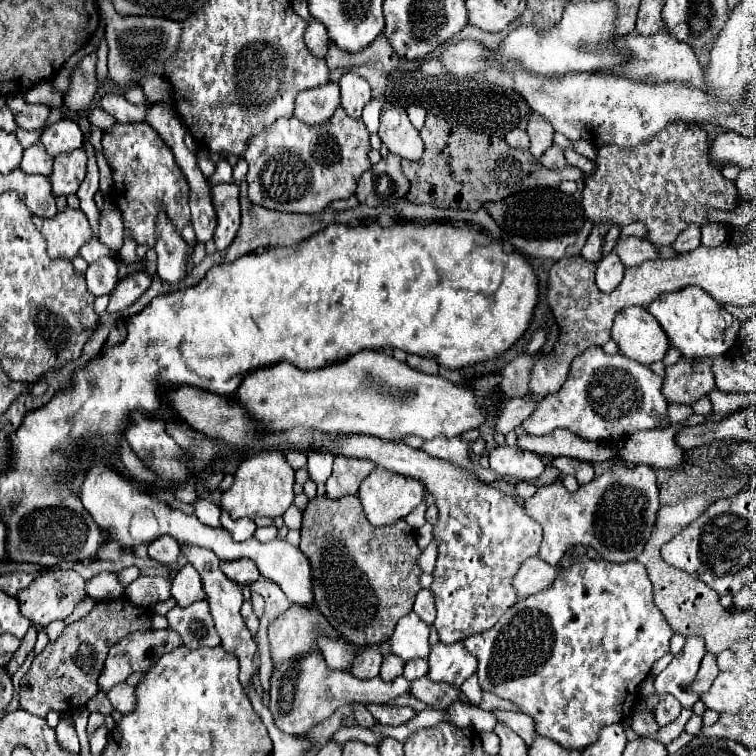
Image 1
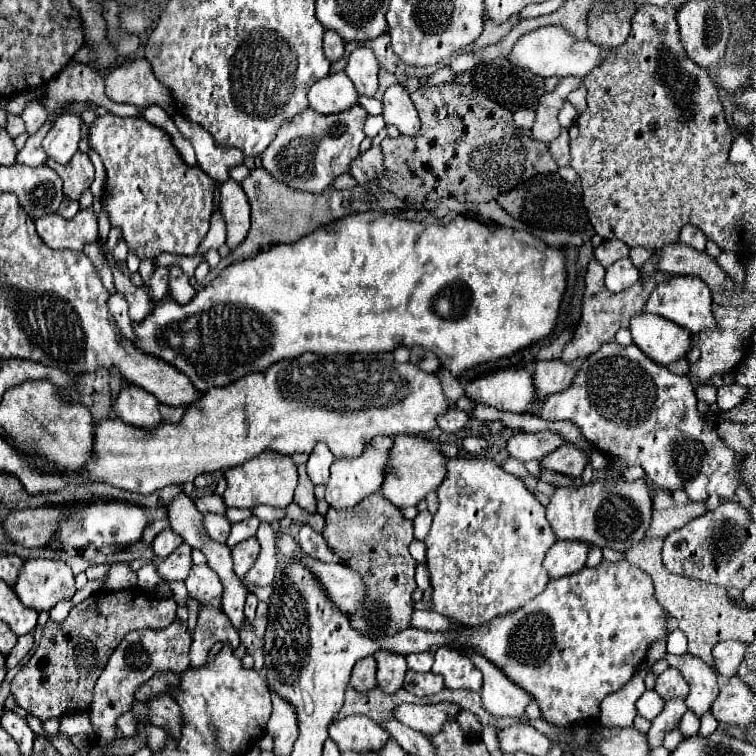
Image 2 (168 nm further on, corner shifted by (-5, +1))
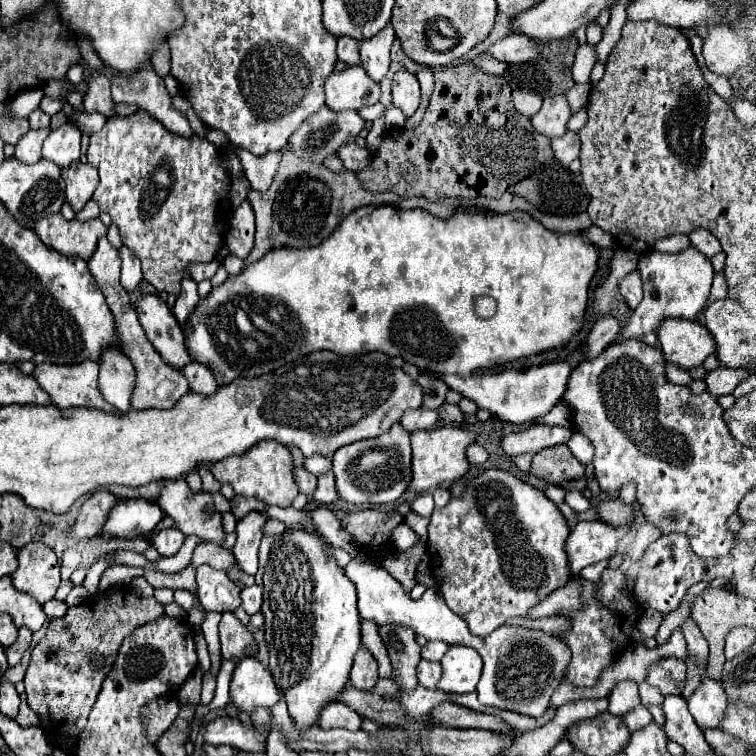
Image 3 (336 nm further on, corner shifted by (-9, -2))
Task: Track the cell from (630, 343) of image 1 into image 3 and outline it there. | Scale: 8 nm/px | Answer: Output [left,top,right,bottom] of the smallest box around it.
[657,319,715,369]

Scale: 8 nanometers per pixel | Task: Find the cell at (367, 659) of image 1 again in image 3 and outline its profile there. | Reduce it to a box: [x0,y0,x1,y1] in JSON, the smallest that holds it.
[351,647,379,691]

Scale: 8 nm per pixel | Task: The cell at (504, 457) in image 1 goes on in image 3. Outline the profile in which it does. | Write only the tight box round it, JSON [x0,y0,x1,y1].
[501,425,573,455]

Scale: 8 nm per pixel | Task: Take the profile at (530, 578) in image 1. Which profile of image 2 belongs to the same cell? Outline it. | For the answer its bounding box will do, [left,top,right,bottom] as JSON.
[543,540,591,580]

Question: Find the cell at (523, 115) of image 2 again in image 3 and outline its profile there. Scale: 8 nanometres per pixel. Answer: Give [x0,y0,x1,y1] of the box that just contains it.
[513,91,541,117]

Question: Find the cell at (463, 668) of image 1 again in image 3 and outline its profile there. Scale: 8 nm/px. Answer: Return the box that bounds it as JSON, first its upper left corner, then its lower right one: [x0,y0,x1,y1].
[439,645,483,693]

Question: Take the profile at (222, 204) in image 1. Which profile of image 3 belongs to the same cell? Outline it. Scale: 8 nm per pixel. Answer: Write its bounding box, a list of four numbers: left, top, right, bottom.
[225,201,255,259]

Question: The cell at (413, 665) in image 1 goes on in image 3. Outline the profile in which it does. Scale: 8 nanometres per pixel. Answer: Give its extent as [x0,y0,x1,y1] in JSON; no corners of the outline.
[421,641,449,663]

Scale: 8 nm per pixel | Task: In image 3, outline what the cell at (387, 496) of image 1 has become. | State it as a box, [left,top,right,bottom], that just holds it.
[409,427,475,495]

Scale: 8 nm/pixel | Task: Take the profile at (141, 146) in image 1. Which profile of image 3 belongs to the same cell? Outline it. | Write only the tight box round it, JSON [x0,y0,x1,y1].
[87,111,231,295]

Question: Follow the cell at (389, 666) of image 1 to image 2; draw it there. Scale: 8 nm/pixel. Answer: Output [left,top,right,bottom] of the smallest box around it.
[373,650,407,694]

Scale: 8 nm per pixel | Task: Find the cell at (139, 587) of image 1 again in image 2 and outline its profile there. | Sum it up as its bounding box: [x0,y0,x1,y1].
[159,544,193,580]

